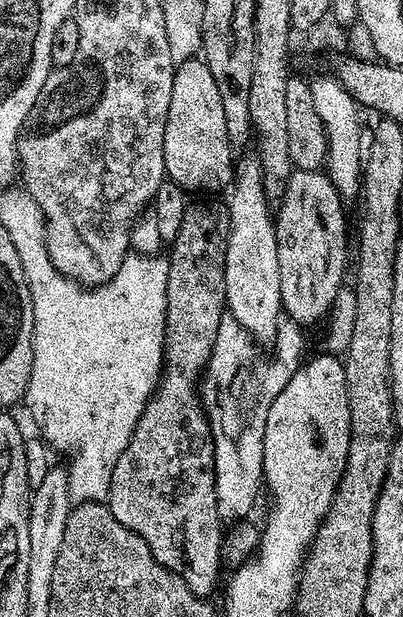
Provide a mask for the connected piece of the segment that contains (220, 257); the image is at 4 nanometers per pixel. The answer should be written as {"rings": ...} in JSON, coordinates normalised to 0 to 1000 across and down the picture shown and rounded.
{"rings":[[[506,323],[499,331],[469,329],[462,347],[452,347],[452,368],[422,392],[427,415],[414,417],[407,593],[397,621],[352,665],[352,677],[342,677],[342,690],[333,690],[333,703],[313,729],[303,729],[303,742],[293,742],[283,755],[263,815],[303,853],[333,859],[362,878],[362,885],[372,885],[395,914],[442,930],[486,966],[516,969],[546,940],[551,844],[536,812],[536,721],[526,716],[526,694],[516,687],[516,669],[506,666],[491,630],[541,548],[541,528],[561,515],[556,472],[571,347],[553,323]]]}

